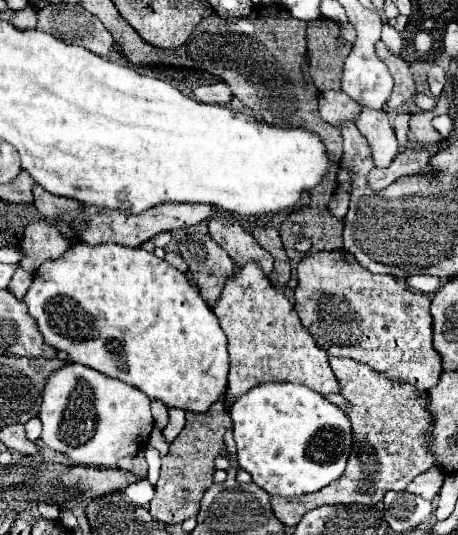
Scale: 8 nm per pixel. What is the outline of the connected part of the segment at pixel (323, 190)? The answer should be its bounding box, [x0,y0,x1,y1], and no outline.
[280,179,342,287]

